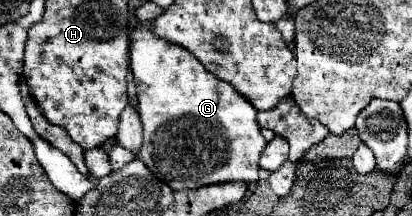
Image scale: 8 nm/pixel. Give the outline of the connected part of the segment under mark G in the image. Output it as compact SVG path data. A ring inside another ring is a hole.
M148 23L138 25L130 37L130 61L136 81L138 111L144 123L144 143L138 159L142 159L156 177L166 181L174 191L198 189L202 185L228 181L258 181L258 157L266 147L266 139L262 137L260 125L256 121L258 111L246 97L236 93L236 89L222 79L208 73L188 49L154 37ZM206 151L210 151L210 163L204 161Z

